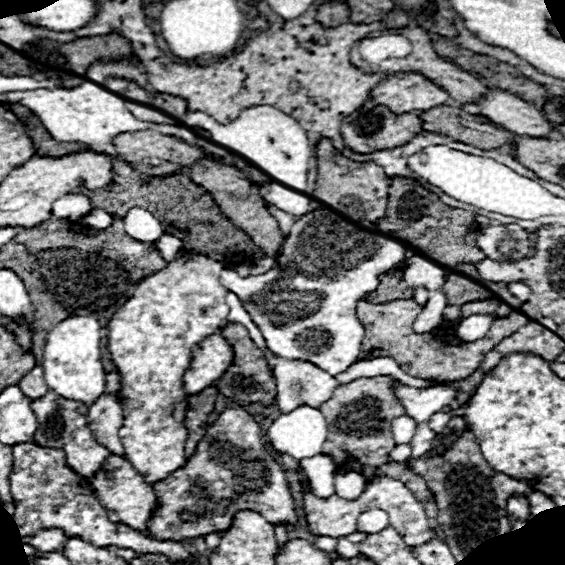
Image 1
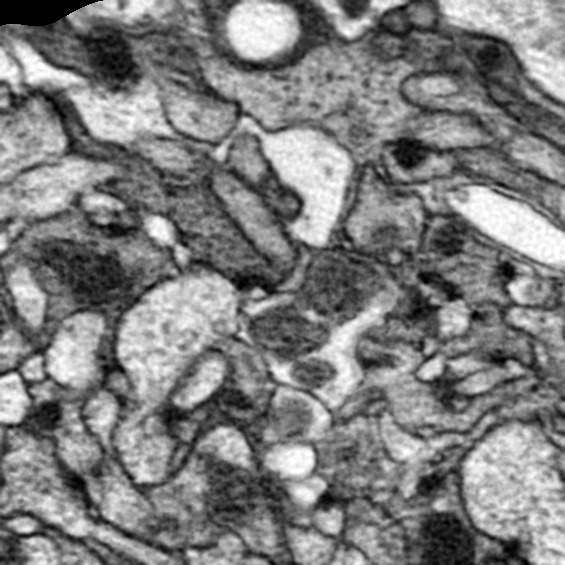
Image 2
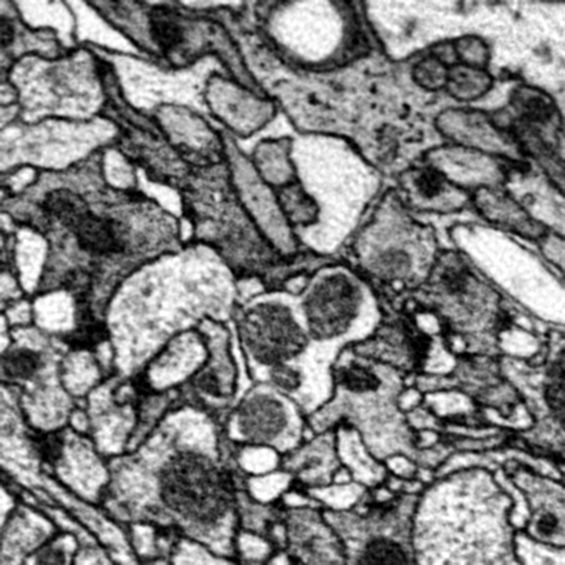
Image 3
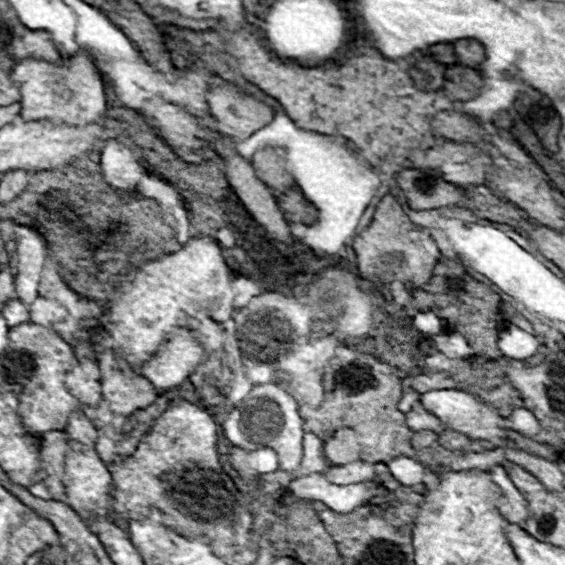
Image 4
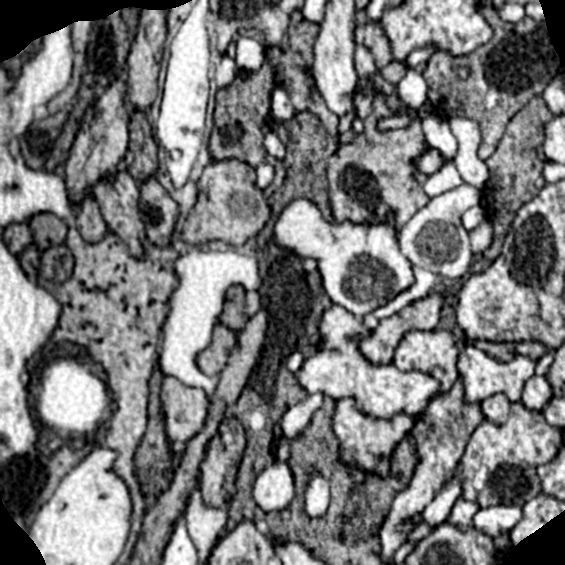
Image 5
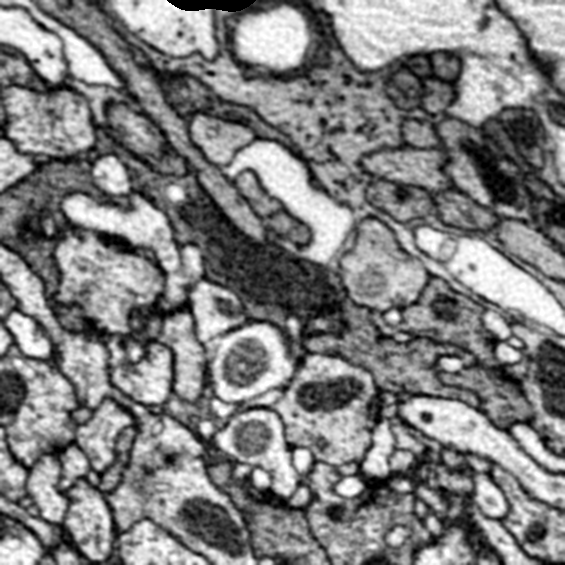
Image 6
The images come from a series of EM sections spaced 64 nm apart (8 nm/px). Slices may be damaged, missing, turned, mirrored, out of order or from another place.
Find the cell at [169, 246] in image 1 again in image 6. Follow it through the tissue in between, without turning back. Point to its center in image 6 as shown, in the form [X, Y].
[145, 226]

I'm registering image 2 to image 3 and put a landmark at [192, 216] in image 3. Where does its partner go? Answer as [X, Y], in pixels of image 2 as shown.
[180, 237]

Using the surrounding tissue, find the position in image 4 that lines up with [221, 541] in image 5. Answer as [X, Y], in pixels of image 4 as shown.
[102, 87]

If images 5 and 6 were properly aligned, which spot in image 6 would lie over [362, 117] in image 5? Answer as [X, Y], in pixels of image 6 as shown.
[398, 426]

